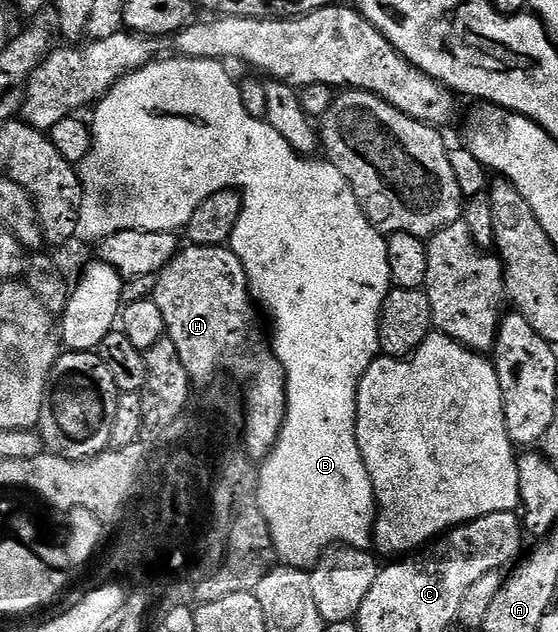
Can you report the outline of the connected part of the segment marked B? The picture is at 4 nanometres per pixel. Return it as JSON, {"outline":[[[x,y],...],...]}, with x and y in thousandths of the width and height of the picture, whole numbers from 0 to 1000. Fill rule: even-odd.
{"outline":[[[308,85],[303,95],[292,95],[292,92],[281,92],[272,95],[262,104],[254,104],[247,111],[229,114],[222,122],[206,133],[201,141],[192,146],[190,150],[181,152],[176,163],[170,166],[165,190],[161,188],[161,201],[165,204],[165,234],[154,244],[154,250],[142,255],[140,271],[143,275],[143,290],[151,294],[151,312],[147,313],[147,326],[143,328],[143,343],[140,345],[140,364],[136,366],[138,375],[147,381],[167,380],[167,383],[177,383],[186,380],[197,370],[211,370],[213,367],[224,367],[226,364],[254,364],[256,367],[312,367],[321,369],[324,364],[335,362],[341,343],[348,340],[348,332],[355,332],[355,326],[362,326],[362,320],[369,320],[369,313],[376,313],[376,307],[385,304],[405,304],[410,301],[428,301],[434,305],[434,315],[437,324],[430,334],[430,343],[427,345],[427,358],[419,358],[419,370],[412,381],[412,391],[416,400],[428,408],[434,415],[434,421],[441,427],[444,435],[444,454],[457,473],[466,475],[473,479],[477,492],[487,498],[487,513],[495,517],[495,544],[491,543],[491,555],[495,565],[505,573],[509,581],[509,590],[516,600],[516,647],[509,657],[509,672],[502,682],[502,690],[495,696],[495,704],[487,707],[487,717],[482,718],[477,726],[464,736],[466,742],[466,761],[462,763],[462,775],[459,777],[459,788],[455,796],[466,804],[470,815],[477,820],[477,828],[484,839],[484,851],[487,853],[489,864],[493,867],[493,884],[500,888],[504,894],[520,899],[543,899],[547,902],[557,900],[559,894],[573,883],[575,877],[597,866],[615,864],[618,867],[651,867],[658,869],[667,861],[667,832],[674,828],[674,805],[677,802],[674,794],[674,783],[670,782],[670,769],[663,763],[663,750],[656,744],[656,731],[649,731],[649,718],[642,712],[642,693],[638,691],[638,619],[645,609],[645,600],[656,592],[656,585],[663,578],[674,571],[683,562],[681,555],[681,536],[677,535],[677,516],[681,514],[681,492],[688,483],[688,473],[692,465],[704,454],[703,441],[699,440],[699,418],[692,408],[692,378],[679,367],[668,354],[656,345],[656,339],[649,332],[649,326],[642,320],[642,313],[634,307],[634,301],[627,294],[627,288],[620,288],[620,282],[613,275],[613,269],[606,269],[597,263],[593,252],[579,250],[581,253],[559,253],[566,250],[554,250],[545,244],[532,244],[525,241],[520,225],[513,225],[513,218],[505,218],[505,212],[498,212],[493,206],[480,198],[478,188],[464,190],[462,187],[448,187],[448,180],[441,180],[441,168],[434,168],[434,149],[430,147],[430,134],[416,120],[407,114],[403,103],[392,95],[349,95],[339,89],[324,89],[321,85]]]}

